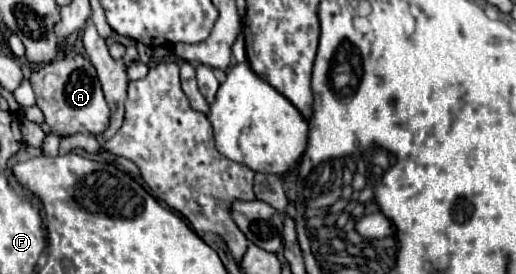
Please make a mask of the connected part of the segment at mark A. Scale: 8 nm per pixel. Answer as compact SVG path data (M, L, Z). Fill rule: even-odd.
M80 54L56 58L34 70L30 76L30 84L36 94L36 104L46 116L46 124L50 126L52 134L56 134L58 138L72 136L76 132L98 136L106 130L110 110L104 100L96 70L88 58Z

